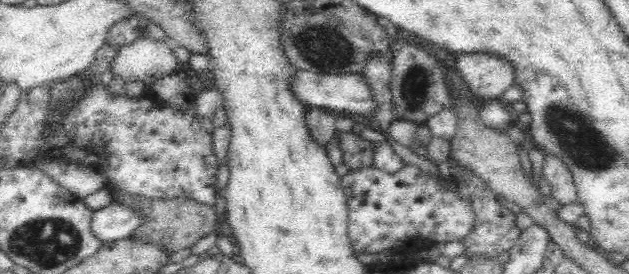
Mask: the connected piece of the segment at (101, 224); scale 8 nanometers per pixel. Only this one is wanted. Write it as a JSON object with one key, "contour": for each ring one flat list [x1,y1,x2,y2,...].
{"contour":[[111,204,93,211,89,222,91,232,103,242,135,237,139,225,143,224,141,214,123,204]]}

